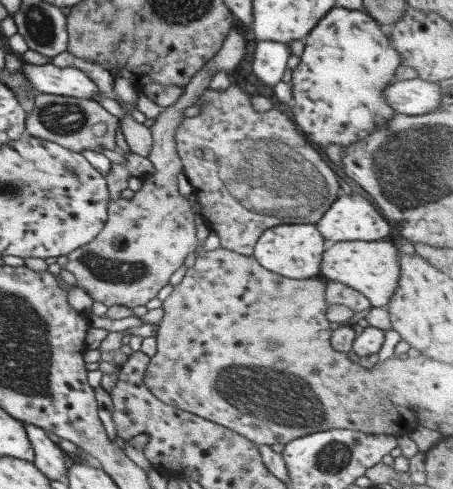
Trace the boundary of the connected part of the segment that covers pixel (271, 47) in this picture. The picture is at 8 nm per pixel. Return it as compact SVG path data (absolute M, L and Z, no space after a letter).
M258 41L253 52L251 69L263 85L272 88L286 70L286 62L290 57L287 44L278 41Z

